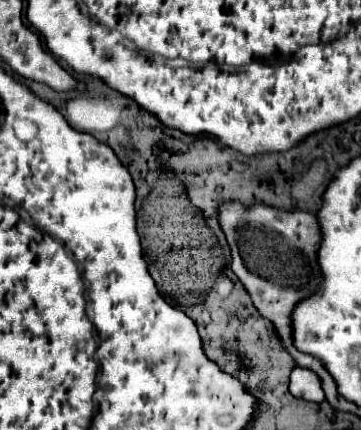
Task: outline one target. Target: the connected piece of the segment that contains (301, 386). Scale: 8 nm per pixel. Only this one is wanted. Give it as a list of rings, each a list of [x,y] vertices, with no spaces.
[[[293,369],[291,371],[291,383],[289,383],[289,393],[293,397],[305,399],[305,401],[313,401],[313,403],[321,403],[323,397],[323,389],[319,385],[319,379],[315,377],[315,373],[307,371],[307,369]]]

